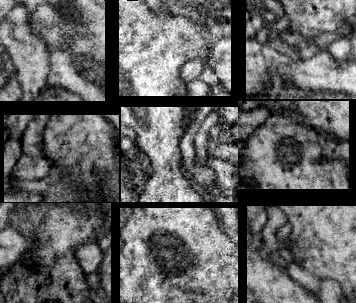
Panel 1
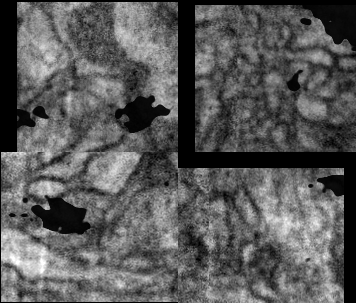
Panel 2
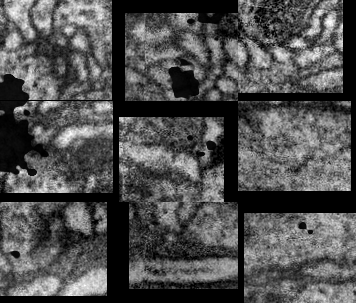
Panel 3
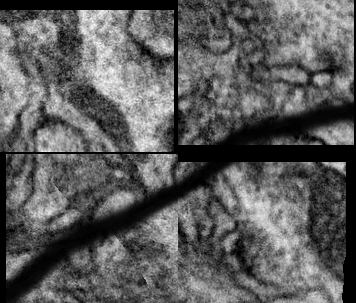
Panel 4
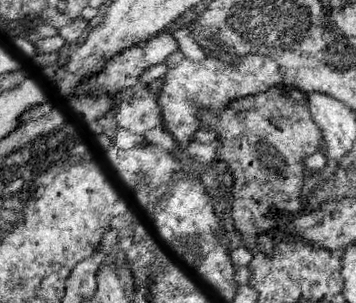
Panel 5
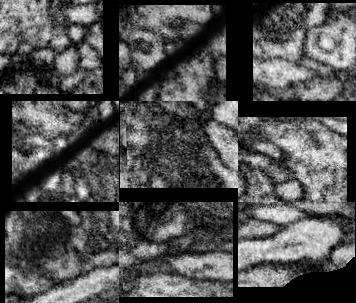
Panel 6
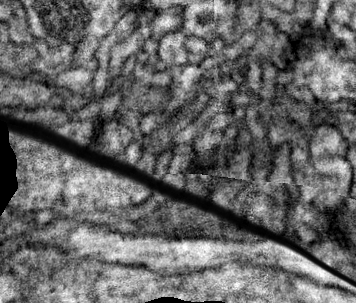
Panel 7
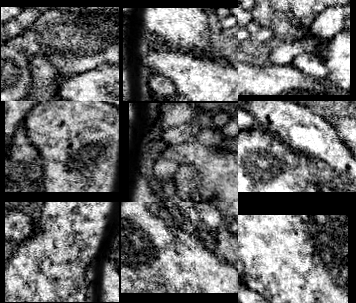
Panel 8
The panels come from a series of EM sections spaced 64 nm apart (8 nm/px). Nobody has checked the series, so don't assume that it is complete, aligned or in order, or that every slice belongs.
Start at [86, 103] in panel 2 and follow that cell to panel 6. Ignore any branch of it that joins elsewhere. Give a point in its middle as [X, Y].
[321, 90]

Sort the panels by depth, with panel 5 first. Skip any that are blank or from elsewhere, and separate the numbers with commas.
5, 8, 1, 4, 2, 6, 7, 3

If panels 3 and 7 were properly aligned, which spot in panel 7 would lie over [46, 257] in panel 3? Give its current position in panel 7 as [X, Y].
[335, 250]

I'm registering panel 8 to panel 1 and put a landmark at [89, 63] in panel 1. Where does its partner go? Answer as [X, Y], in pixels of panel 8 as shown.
[106, 81]

